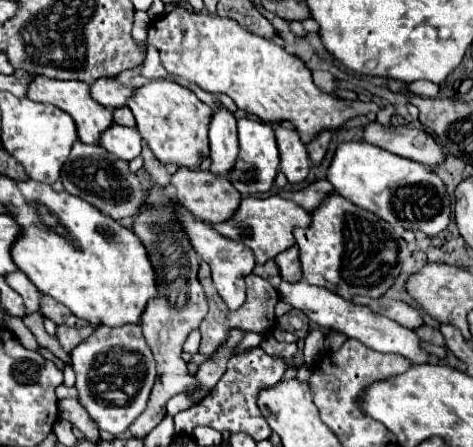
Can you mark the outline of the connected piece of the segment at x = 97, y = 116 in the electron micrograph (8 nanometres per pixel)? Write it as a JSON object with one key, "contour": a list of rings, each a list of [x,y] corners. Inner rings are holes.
{"contour":[[[36,76],[34,82],[30,84],[28,90],[28,98],[34,102],[46,102],[52,106],[58,106],[60,110],[68,112],[74,122],[76,122],[76,130],[78,130],[78,138],[86,144],[98,144],[100,142],[100,134],[112,126],[114,118],[112,118],[112,110],[106,106],[100,106],[94,98],[90,98],[90,86],[86,82],[78,82],[78,80],[54,80],[54,78],[46,78],[46,76]]]}

